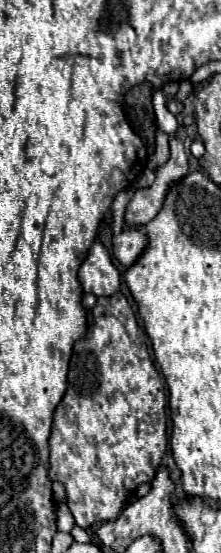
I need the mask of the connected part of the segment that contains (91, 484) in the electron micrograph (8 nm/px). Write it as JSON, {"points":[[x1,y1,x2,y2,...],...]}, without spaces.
{"points":[[122,293,98,297,92,317,94,323,86,337,74,345,68,371,68,389,54,413,48,469,48,477,66,487,68,507,76,519,76,525,82,529,88,529,92,523,116,519,136,487,152,481,168,445,164,385,148,355,146,335,138,327,128,299]]}

